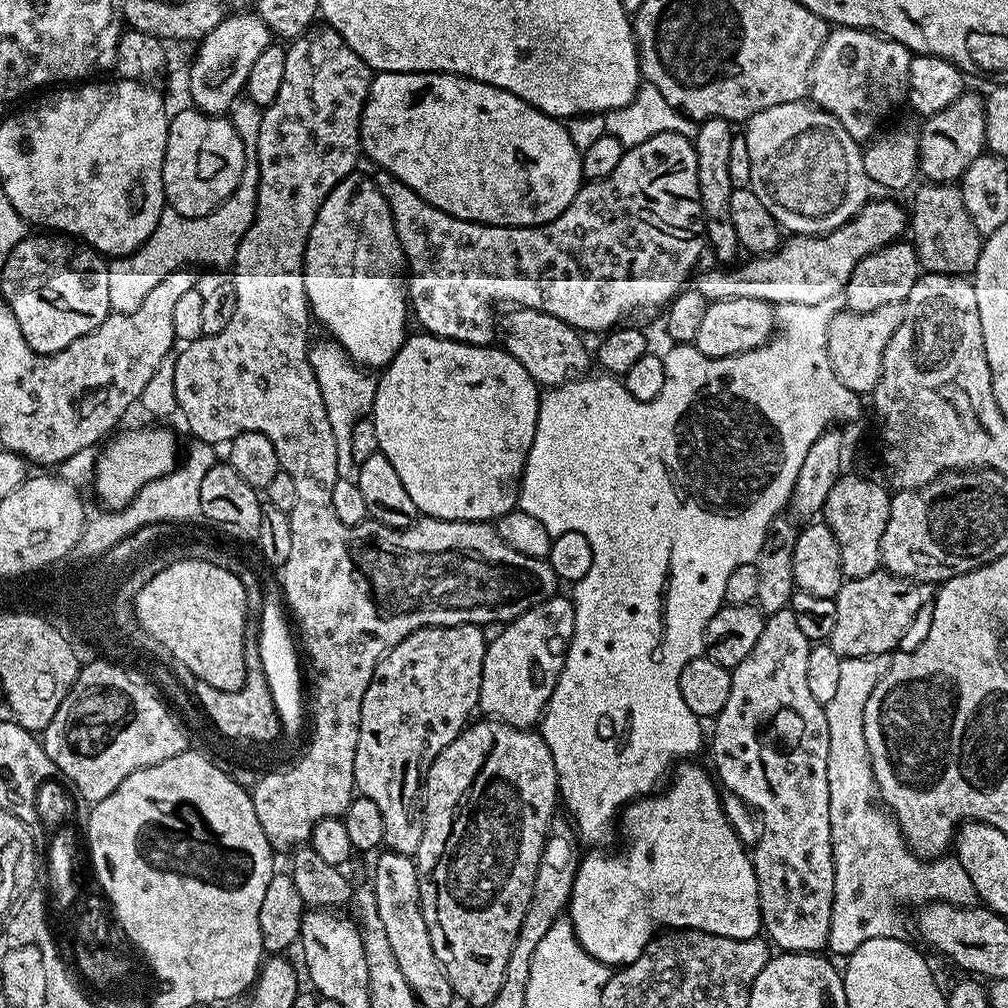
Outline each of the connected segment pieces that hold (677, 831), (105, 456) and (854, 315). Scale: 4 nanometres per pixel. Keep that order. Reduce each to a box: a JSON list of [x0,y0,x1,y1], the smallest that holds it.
[[566,762,761,966],[94,426,177,509],[826,304,904,394]]

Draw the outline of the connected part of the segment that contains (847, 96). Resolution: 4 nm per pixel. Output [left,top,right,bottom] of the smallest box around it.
[811,27,913,142]

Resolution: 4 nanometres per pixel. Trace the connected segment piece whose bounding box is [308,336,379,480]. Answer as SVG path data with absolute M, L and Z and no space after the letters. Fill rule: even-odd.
M329 336L321 337L311 341L308 347L308 357L314 376L318 379L323 406L326 407L330 428L334 433L335 446L338 448L337 479L350 480L353 479L358 466L351 445L354 426L371 413L379 377L373 371L353 363L350 356L346 354L345 348L337 340Z

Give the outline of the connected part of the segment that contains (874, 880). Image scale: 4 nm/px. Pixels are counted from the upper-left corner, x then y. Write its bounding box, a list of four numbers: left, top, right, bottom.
[824,652,978,958]

